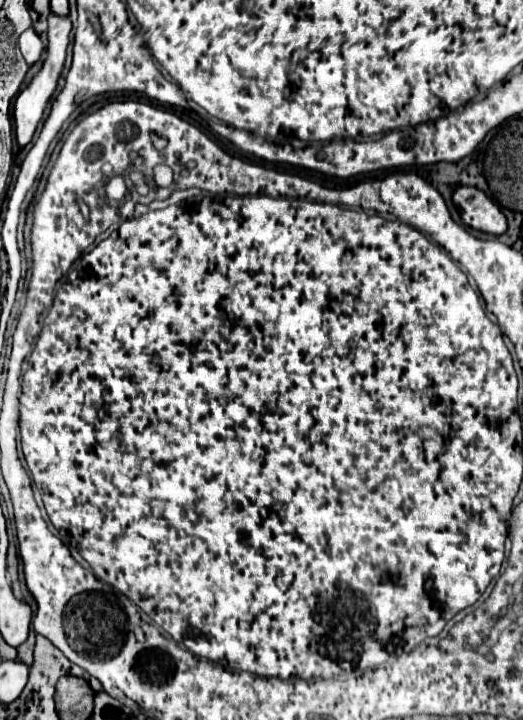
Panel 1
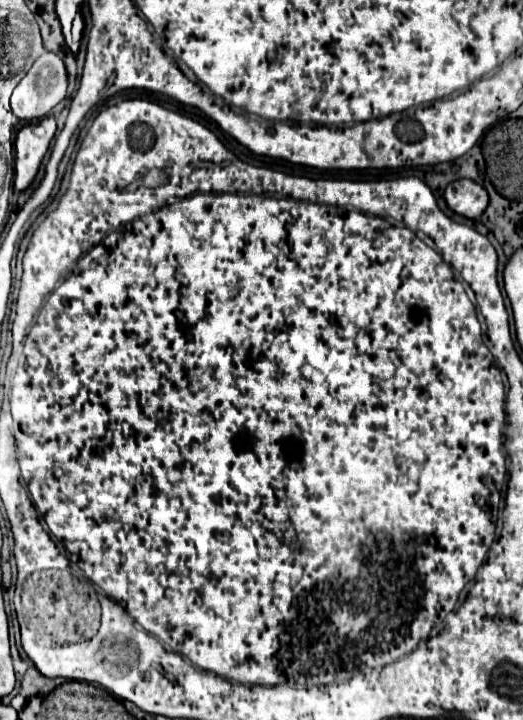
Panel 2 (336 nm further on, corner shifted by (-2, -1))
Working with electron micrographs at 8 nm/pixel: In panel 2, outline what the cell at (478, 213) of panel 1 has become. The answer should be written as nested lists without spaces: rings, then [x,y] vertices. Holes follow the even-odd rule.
[[[455,180],[447,186],[445,200],[453,212],[465,218],[479,218],[489,204],[489,194],[473,180]]]

